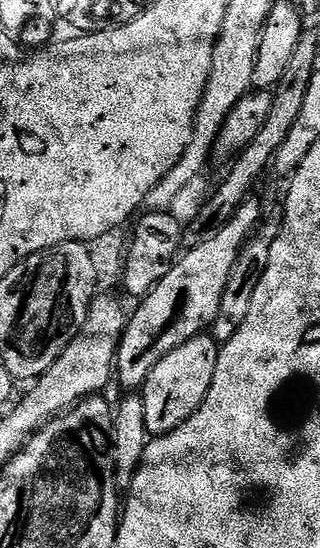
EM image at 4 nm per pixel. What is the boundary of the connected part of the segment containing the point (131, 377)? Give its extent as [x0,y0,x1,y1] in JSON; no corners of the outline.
[114,200,261,391]

